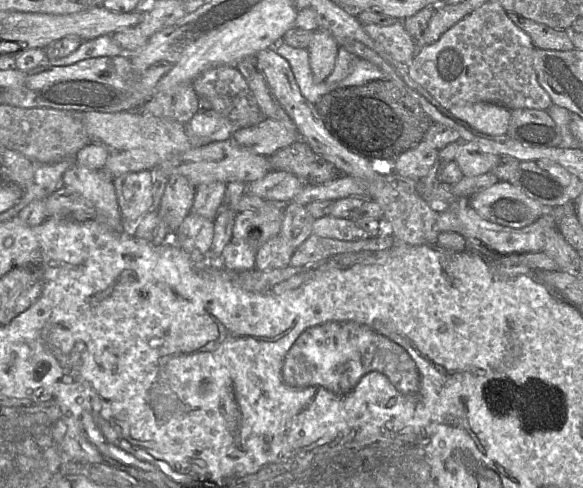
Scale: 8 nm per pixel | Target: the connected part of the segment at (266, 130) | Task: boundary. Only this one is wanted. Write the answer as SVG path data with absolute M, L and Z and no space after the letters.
M263 118L254 126L240 128L231 137L240 146L266 157L299 138L297 130L289 130L282 122L269 118Z

